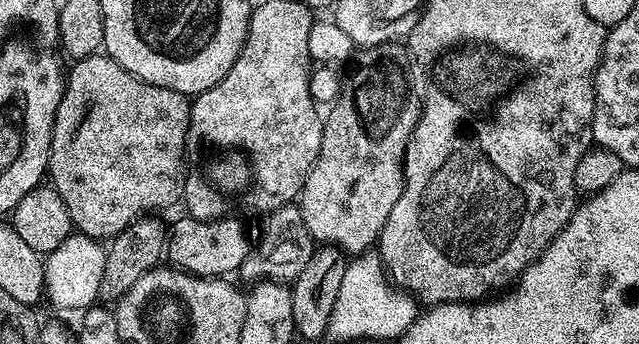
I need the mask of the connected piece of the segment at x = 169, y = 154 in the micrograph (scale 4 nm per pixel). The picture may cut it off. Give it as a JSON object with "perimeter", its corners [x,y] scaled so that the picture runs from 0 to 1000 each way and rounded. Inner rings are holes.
{"perimeter":[[[153,151],[135,169],[119,172],[106,195],[105,224],[99,238],[92,314],[86,326],[83,381],[80,384],[80,430],[77,433],[77,488],[74,497],[75,526],[83,552],[92,558],[99,593],[105,593],[105,616],[111,628],[116,666],[150,698],[174,698],[182,683],[196,672],[200,657],[228,628],[239,628],[244,610],[258,610],[271,599],[286,576],[286,503],[283,506],[283,468],[291,468],[290,398],[296,369],[297,288],[291,276],[274,267],[268,256],[249,256],[243,244],[230,244],[224,230],[211,224],[205,209],[185,186],[163,151]]]}

